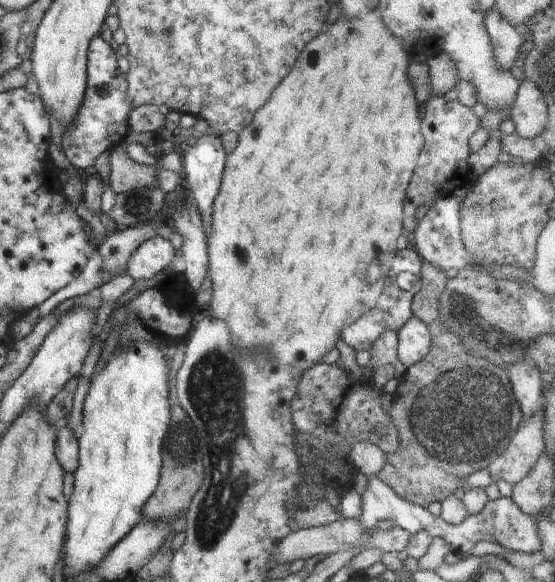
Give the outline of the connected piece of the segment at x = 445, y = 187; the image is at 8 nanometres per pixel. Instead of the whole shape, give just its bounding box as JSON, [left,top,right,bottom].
[403,95,480,234]

